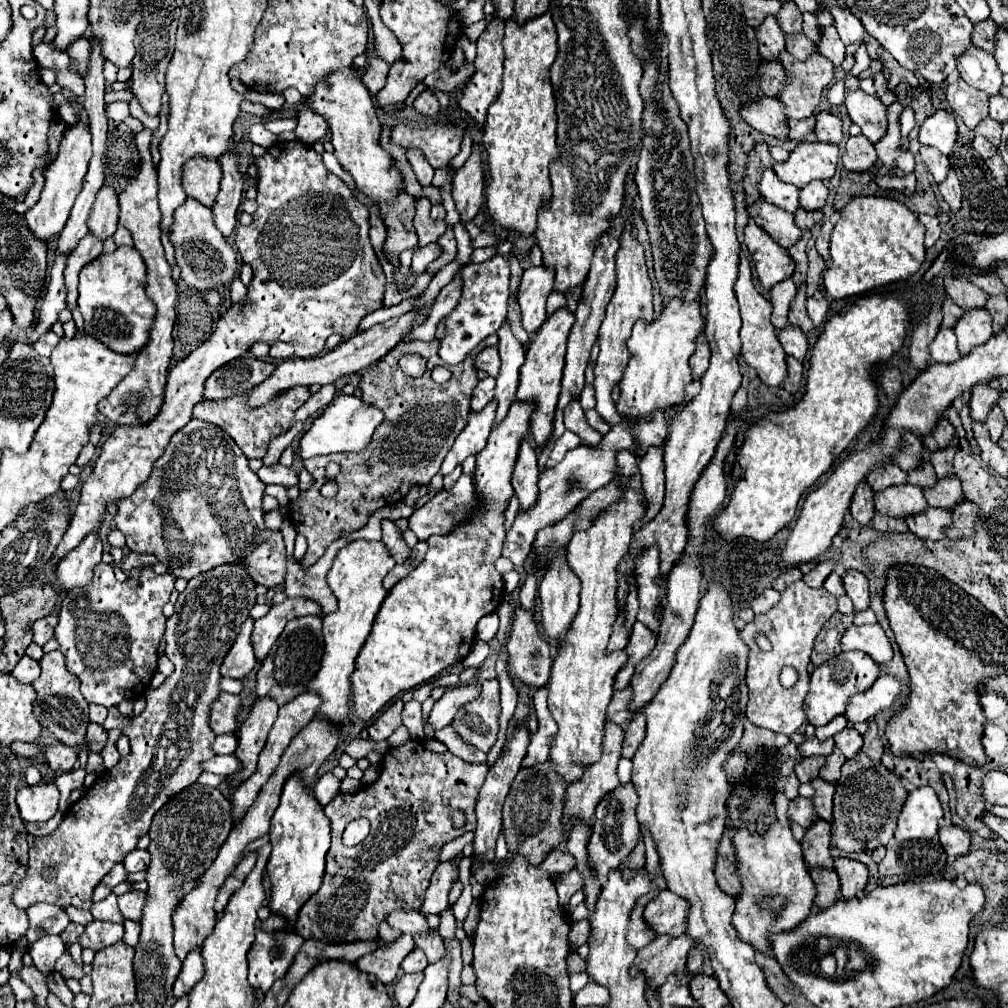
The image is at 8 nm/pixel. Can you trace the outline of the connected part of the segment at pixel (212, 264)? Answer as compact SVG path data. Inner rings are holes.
M187 197L187 201L175 209L173 225L169 227L169 239L175 247L175 259L181 267L181 279L199 291L217 289L221 285L227 285L237 275L237 255L233 247L223 239L223 235L217 231L213 223L213 213L209 207L199 203L193 197Z

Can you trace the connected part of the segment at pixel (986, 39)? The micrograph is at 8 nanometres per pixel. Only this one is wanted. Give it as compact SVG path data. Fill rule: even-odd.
M985 19L981 23L975 23L973 37L971 37L973 45L977 45L977 47L989 51L989 53L993 53L993 31L997 31L997 25L991 19Z

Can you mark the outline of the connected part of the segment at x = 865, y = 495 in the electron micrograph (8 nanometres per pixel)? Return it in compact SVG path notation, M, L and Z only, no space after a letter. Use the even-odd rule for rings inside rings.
M861 481L857 485L857 489L855 489L853 501L849 505L849 513L853 515L855 521L859 521L861 527L865 527L873 519L873 515L875 515L875 511L873 511L873 495L875 493L867 485L867 481Z

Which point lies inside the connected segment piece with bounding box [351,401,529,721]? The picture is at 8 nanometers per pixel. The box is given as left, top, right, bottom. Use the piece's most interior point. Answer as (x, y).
(427, 623)

